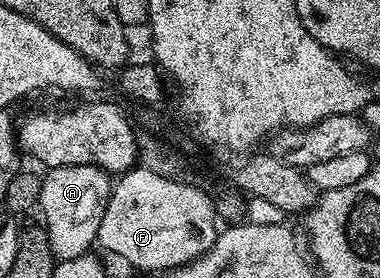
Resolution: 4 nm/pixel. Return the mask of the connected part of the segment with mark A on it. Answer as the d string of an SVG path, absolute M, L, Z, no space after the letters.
M66 166L65 168L53 168L43 173L40 185L42 194L40 195L39 207L44 208L44 220L50 238L52 253L57 261L73 260L85 255L89 251L91 244L97 243L96 235L98 226L102 226L102 214L108 205L108 195L112 193L113 181L109 173L94 166Z

